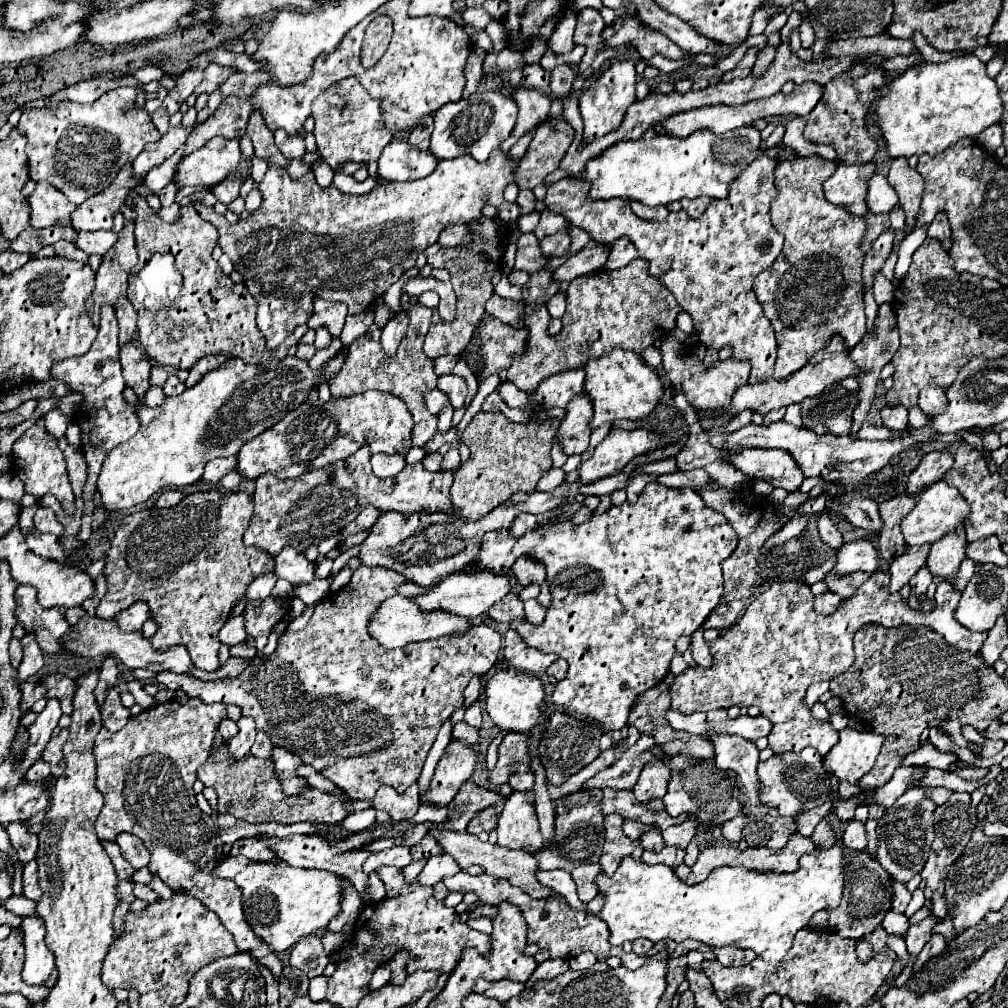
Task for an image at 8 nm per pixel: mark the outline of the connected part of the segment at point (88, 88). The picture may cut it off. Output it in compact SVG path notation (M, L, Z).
M123 77L123 79L93 79L93 81L79 81L71 87L61 89L59 93L55 93L46 103L45 108L50 108L55 103L69 99L69 101L79 101L79 103L91 103L95 101L101 93L115 89L119 85L137 85L137 81L133 77Z

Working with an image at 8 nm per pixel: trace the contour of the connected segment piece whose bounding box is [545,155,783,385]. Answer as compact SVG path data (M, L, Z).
M765 155L755 159L755 163L731 183L729 197L723 201L711 199L705 215L697 221L689 219L683 209L679 213L669 213L663 223L643 221L633 215L625 199L591 199L591 183L567 177L547 187L545 207L585 229L591 239L603 245L627 237L635 245L639 257L649 261L651 275L659 277L679 307L691 315L699 343L705 349L717 351L731 345L731 359L745 359L751 363L749 385L755 385L773 377L777 357L771 321L765 317L751 289L753 279L773 265L783 247L783 237L769 221L769 207L777 197L775 165L777 159Z

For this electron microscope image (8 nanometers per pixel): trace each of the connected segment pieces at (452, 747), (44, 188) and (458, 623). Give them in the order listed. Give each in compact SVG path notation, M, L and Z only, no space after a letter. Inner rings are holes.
M451 741L435 769L435 777L431 781L431 791L423 797L423 801L431 801L435 805L447 805L459 791L459 787L473 775L481 745L465 745L463 741Z
M37 183L27 201L31 205L31 227L35 229L45 229L53 225L67 227L71 213L77 209L59 189L51 187L49 183Z
M395 595L387 599L383 605L379 605L379 611L375 611L375 619L371 621L371 635L387 649L403 647L411 641L427 641L427 639L439 639L455 633L463 633L471 629L471 621L463 619L459 615L449 615L447 611L423 611L411 597Z

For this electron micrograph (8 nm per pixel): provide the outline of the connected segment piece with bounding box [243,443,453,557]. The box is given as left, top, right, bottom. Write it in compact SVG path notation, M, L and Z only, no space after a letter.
M361 445L351 457L323 467L319 471L309 471L297 481L279 481L275 475L265 473L255 481L253 503L255 511L249 527L243 535L243 545L257 547L271 557L275 557L283 547L291 545L303 551L307 545L317 545L321 539L337 535L365 505L373 505L379 511L445 511L451 513L449 487L453 483L451 473L437 471L431 473L422 462L405 465L405 469L394 477L381 479L373 475L369 463L369 445Z

